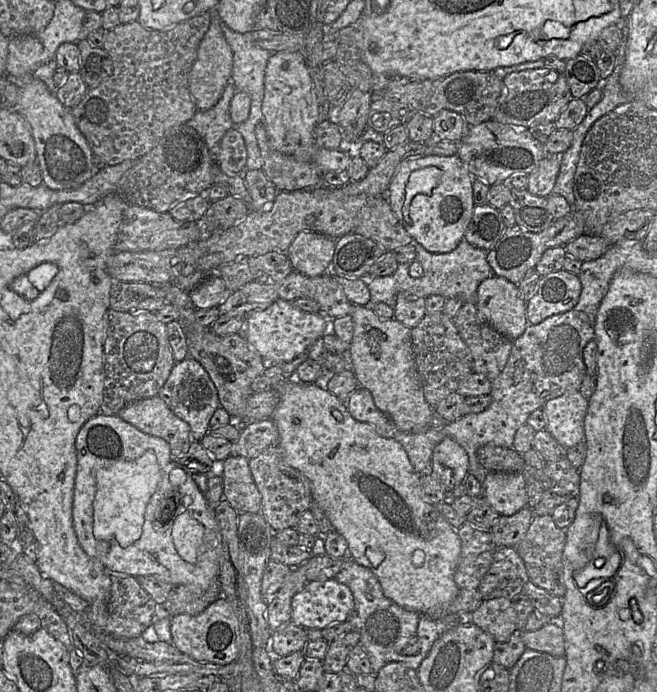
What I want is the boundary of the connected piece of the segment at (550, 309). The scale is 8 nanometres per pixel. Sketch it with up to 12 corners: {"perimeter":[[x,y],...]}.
{"perimeter":[[565,270],[540,276],[526,303],[531,325],[571,310],[581,283]]}

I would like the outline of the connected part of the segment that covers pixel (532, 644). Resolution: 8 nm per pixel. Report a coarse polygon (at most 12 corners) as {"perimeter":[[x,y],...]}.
{"perimeter":[[545,624],[524,630],[526,648],[565,656],[563,628]]}

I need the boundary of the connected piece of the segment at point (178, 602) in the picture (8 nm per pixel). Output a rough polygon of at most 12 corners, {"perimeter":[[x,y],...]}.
{"perimeter":[[178,585],[163,605],[171,617],[198,615],[221,596],[208,589]]}

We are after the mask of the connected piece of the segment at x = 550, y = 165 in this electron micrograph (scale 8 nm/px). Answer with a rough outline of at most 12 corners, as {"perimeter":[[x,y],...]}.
{"perimeter":[[562,154],[546,155],[527,176],[526,189],[547,197]]}

